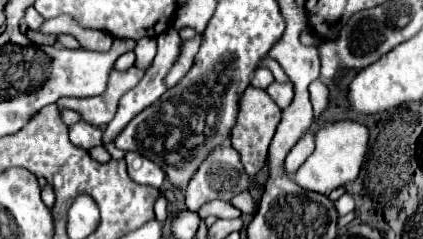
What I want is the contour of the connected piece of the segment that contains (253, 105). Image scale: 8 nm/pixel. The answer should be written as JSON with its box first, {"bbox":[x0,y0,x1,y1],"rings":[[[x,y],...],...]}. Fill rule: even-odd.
{"bbox":[231,86,282,176],"rings":[[[249,86],[249,88],[243,92],[239,106],[241,106],[241,108],[239,108],[239,116],[237,116],[233,132],[231,132],[231,144],[235,146],[235,150],[239,152],[247,174],[255,176],[255,174],[265,166],[267,148],[269,148],[269,142],[271,142],[271,138],[273,138],[281,120],[282,111],[281,108],[271,100],[271,96],[267,96],[265,90],[255,88],[255,86]]]}

